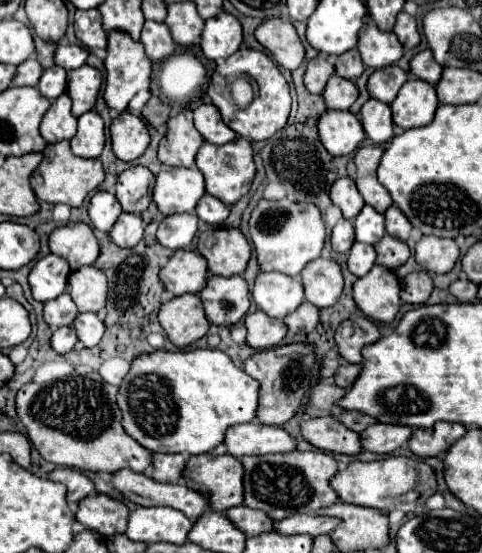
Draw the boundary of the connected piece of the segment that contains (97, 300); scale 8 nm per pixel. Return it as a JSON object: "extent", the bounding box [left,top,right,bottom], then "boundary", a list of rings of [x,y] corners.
{"extent":[67,266,107,312],"boundary":[[[83,266],[69,276],[67,292],[77,304],[79,312],[99,312],[107,300],[107,278],[95,266]]]}

